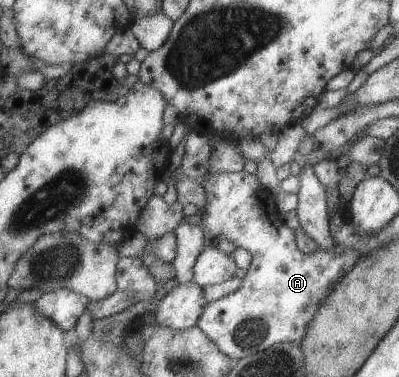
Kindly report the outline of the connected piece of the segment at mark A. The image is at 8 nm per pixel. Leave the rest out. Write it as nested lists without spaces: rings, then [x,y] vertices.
[[[243,169],[239,172],[208,172],[200,185],[204,190],[205,204],[195,213],[200,217],[198,227],[203,233],[212,236],[211,239],[224,237],[235,247],[245,249],[250,253],[251,261],[240,287],[231,294],[206,302],[195,325],[230,361],[242,359],[254,352],[263,352],[272,344],[299,343],[307,323],[325,299],[328,287],[344,275],[349,263],[357,259],[356,253],[336,243],[328,249],[318,248],[311,254],[300,252],[294,243],[293,231],[284,225],[284,216],[276,210],[274,195],[258,182],[255,173],[249,174]]]

